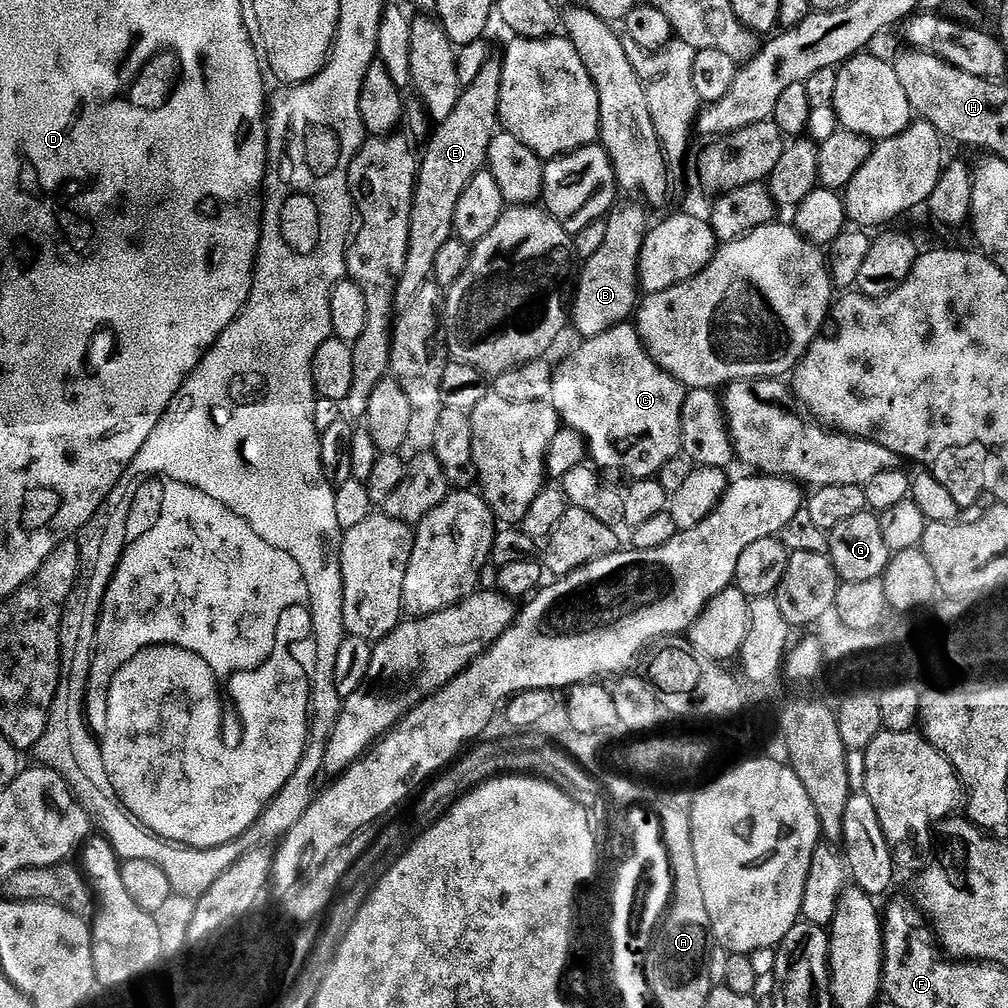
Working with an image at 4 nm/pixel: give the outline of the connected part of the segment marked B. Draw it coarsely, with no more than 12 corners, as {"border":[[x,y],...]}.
{"border":[[617,203],[583,261],[570,324],[591,338],[638,304],[650,220]]}

